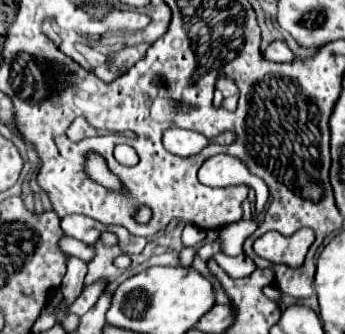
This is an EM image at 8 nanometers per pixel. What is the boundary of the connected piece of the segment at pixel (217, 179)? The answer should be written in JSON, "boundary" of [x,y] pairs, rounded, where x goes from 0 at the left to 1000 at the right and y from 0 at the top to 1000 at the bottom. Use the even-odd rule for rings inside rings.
{"boundary":[[[629,461],[594,479],[588,497],[577,503],[577,545],[594,557],[635,557],[635,563],[699,545],[728,551],[728,563],[739,563],[742,578],[742,629],[765,629],[780,590],[774,551],[751,527],[728,521],[693,473],[661,461]]]}

